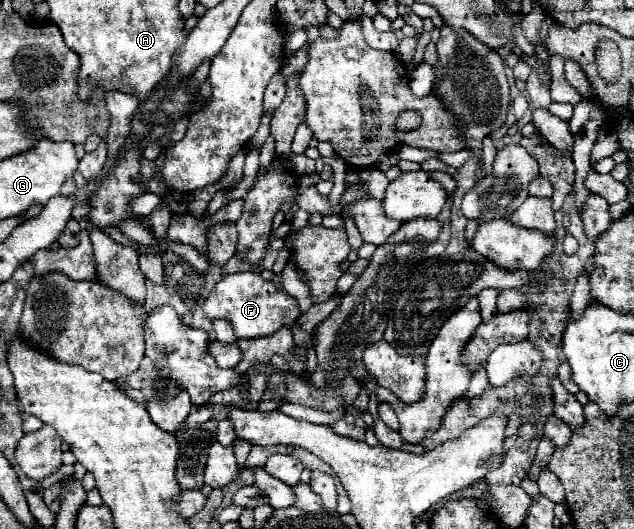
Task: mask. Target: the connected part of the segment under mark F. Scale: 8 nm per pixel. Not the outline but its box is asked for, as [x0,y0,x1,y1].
[203,273,299,339]

